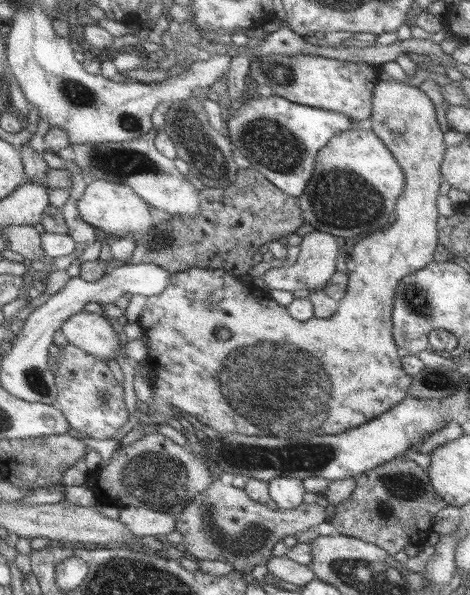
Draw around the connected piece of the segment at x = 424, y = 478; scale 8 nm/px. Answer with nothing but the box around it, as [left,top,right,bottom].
[325,455,448,556]

